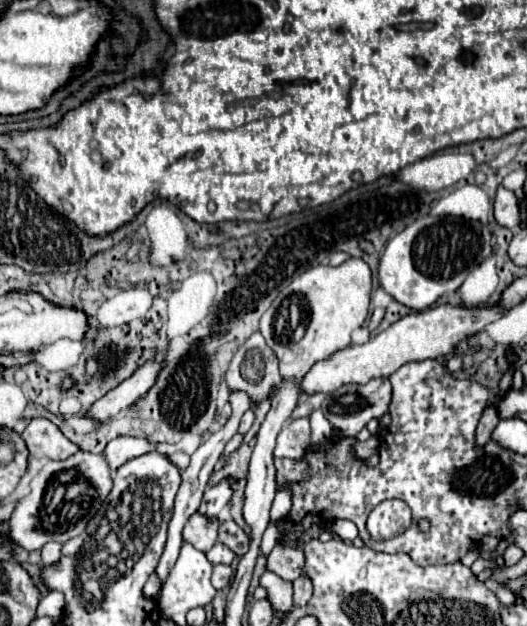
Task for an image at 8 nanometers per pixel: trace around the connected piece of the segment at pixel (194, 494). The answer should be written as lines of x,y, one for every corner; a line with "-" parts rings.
229,390
229,400
227,400
227,402
229,402
231,408
233,408
233,414
231,414
229,422
227,422
225,426
221,426
219,432
213,432
207,440
203,440
203,444
193,452
193,456
191,456
191,464
187,466
187,470
185,470
183,476
181,476
181,488
179,488
179,494
177,494
177,498
175,498
173,516
171,516
171,520
169,520
167,544
165,544
163,556
161,556
161,560
159,560
159,564
157,564
157,570
155,570
163,582
165,582
167,574
171,572
171,568
173,568
177,556
179,556
179,550
181,550
181,544
183,544
181,530
183,530
185,522
189,520
189,516
193,516
193,514
197,512
197,508
199,508
199,504
201,504
201,498
203,498
203,494
205,494
205,488
207,488
207,484
209,484
209,476
211,476
211,472
213,472
215,462
221,458
225,444
227,444
227,442
237,434
237,428
239,428
239,420
241,420
241,416
251,408
251,398
249,398
249,394
245,394
243,390

